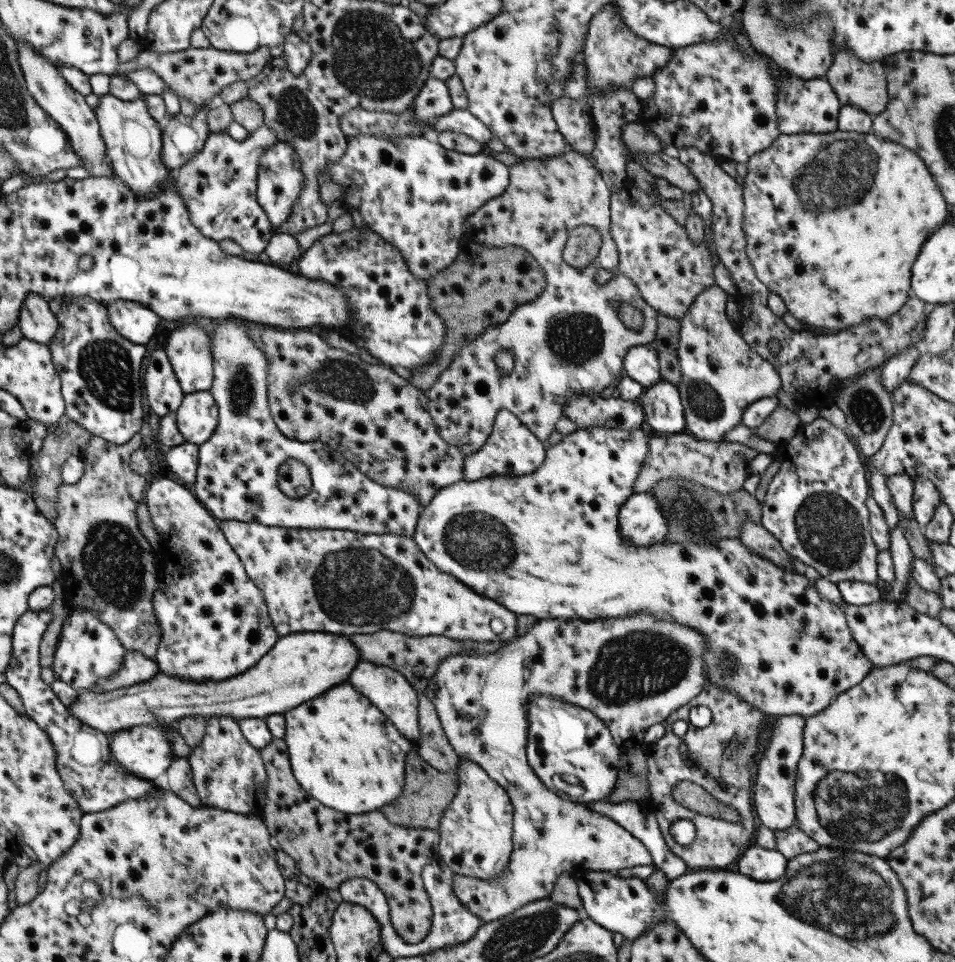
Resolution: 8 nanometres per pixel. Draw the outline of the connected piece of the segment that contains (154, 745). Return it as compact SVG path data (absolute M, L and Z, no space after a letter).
M133 725L127 729L115 731L108 736L109 754L113 758L113 762L117 762L125 774L133 774L137 778L143 780L153 780L159 774L163 774L169 767L171 759L175 754L169 748L167 736L165 732L157 729L157 726L149 725Z

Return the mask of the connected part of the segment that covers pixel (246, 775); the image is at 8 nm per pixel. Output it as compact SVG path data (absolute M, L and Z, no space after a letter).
M229 715L205 717L201 741L185 757L191 768L191 784L201 807L217 808L237 814L262 817L267 773L261 755L241 734L237 720Z

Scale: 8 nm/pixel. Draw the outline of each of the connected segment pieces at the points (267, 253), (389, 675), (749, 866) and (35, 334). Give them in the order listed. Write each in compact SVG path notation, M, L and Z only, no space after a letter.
M273 233L261 257L270 264L293 269L303 251L289 233Z
M359 661L349 672L346 683L352 686L359 694L362 694L379 712L386 716L391 724L408 741L414 742L419 738L419 727L417 722L417 691L411 683L405 680L401 673L387 668L387 666L376 665L369 661Z
M749 847L736 860L737 872L759 882L779 879L786 870L787 860L777 850Z
M31 292L23 298L17 314L19 330L23 337L44 345L55 336L58 322L42 296Z

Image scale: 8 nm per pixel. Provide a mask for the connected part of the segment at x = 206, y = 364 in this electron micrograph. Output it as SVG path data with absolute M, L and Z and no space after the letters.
M191 322L173 330L163 348L183 394L209 391L212 384L211 332Z

